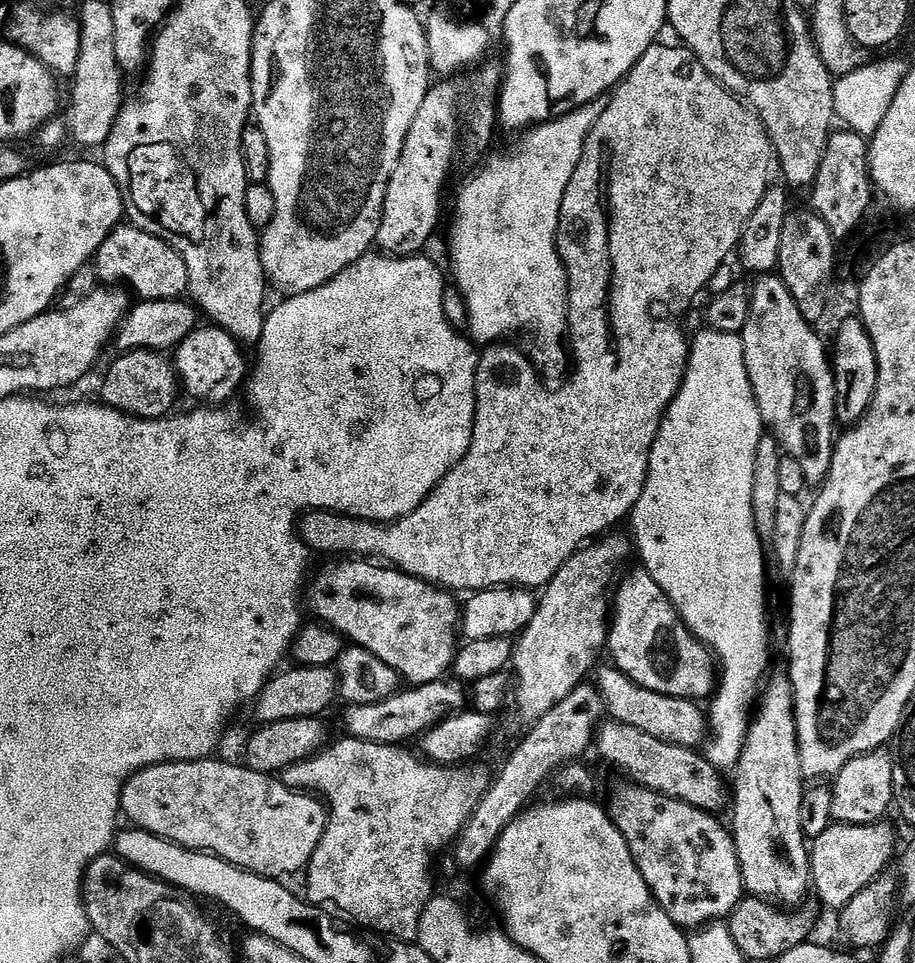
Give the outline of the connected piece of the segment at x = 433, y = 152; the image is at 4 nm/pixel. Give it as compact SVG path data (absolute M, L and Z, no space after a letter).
M440 82L426 94L410 134L402 146L398 166L388 183L384 199L384 216L380 219L376 244L381 253L390 256L414 256L423 253L431 236L437 235L440 218L440 199L444 196L444 183L452 172L456 160L456 143L460 140L460 90L450 82Z

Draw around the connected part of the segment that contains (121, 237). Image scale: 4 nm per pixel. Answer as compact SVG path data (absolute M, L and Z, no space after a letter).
M115 228L96 251L94 263L101 285L123 286L133 293L136 291L140 300L178 300L188 291L184 259L166 242L140 228Z

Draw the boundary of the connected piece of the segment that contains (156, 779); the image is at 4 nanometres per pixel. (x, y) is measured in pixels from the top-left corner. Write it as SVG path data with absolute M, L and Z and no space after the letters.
M205 758L203 760L171 760L168 764L155 764L149 768L143 768L140 772L135 772L128 781L124 783L124 789L120 795L120 811L126 817L132 819L131 823L137 828L162 837L163 840L174 842L183 848L189 848L191 852L210 852L213 856L222 858L239 868L245 868L248 872L253 872L259 876L269 878L285 878L292 876L295 872L303 873L308 864L312 861L314 850L322 838L322 834L328 825L328 809L315 795L302 792L294 788L287 788L284 783L275 775L266 772L255 772L253 768L245 766L243 763L227 764L224 760L217 758Z

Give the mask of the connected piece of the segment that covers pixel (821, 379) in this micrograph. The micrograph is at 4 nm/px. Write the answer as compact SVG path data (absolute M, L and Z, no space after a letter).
M764 274L756 285L751 285L752 305L750 318L744 331L744 353L746 354L746 370L750 374L750 386L754 390L754 398L758 402L760 416L776 437L781 449L792 456L802 466L802 474L806 474L809 485L819 486L828 476L832 465L832 450L838 439L838 421L836 419L836 374L830 359L829 349L820 341L817 329L802 318L802 310L798 310L798 302L790 298L790 290L786 290L784 281L776 274Z

